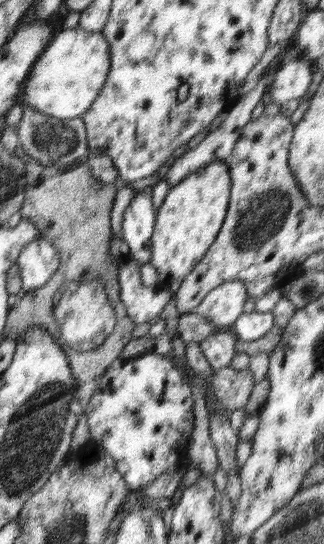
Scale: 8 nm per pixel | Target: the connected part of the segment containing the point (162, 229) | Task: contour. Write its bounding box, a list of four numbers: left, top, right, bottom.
[150,160,231,288]

